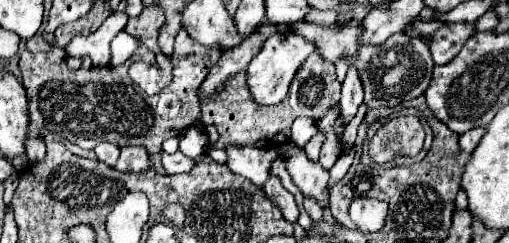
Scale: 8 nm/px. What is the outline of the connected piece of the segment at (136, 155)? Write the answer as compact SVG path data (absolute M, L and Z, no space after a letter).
M144 146L120 148L120 158L118 158L114 168L120 170L120 172L144 172L144 170L150 170L146 148Z

